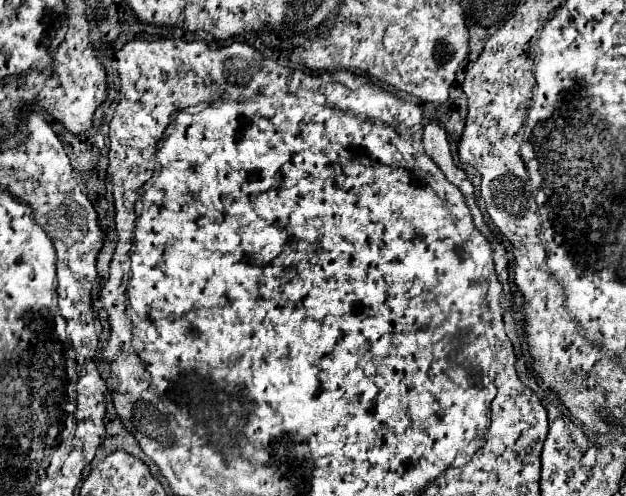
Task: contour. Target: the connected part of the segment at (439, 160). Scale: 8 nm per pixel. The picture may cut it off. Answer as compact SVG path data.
M431 122L431 124L425 126L425 130L423 130L423 148L433 158L433 162L443 170L447 180L453 182L457 188L461 188L461 192L465 194L465 198L467 198L467 202L469 202L469 206L473 210L477 206L475 196L473 196L473 188L471 188L469 180L467 180L467 174L455 164L455 160L451 156L447 134L439 124Z

